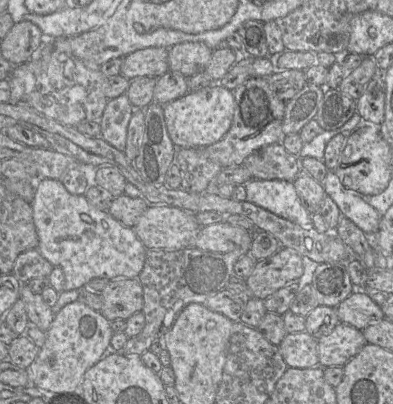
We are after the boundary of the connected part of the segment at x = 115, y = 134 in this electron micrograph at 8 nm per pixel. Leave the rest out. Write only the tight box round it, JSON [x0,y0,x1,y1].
[99,93,135,151]

